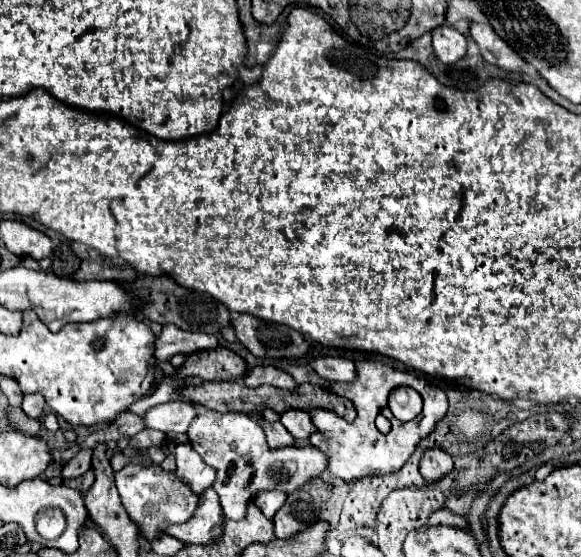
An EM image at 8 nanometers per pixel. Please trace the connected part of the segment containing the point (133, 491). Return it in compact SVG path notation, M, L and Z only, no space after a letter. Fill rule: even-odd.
M130 463L116 473L116 487L124 509L128 511L132 521L140 527L146 539L162 535L168 525L186 523L192 517L198 503L198 495L194 495L176 473L166 473L160 465L142 467L138 463Z

